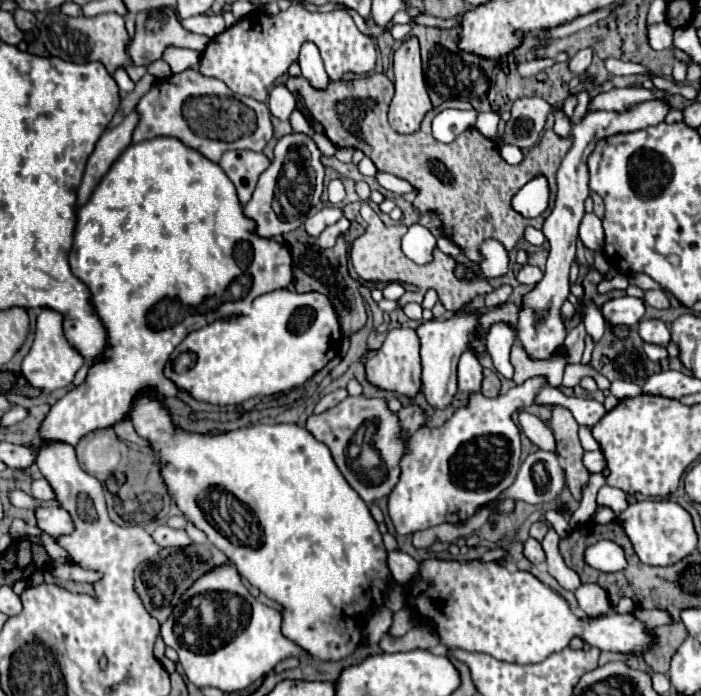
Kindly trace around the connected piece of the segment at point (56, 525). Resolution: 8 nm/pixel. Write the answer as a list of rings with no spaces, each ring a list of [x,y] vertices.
[[[35,508],[35,518],[37,526],[53,538],[73,532],[71,516],[63,508]]]

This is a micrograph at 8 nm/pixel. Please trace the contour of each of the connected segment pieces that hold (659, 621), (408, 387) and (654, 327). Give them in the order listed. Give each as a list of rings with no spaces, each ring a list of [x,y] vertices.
[[[637,608],[633,612],[647,628],[657,628],[657,626],[663,626],[663,624],[671,624],[671,614],[669,612],[663,612],[663,610],[657,610],[657,608],[651,608],[651,610],[645,610],[645,608]]]
[[[395,328],[387,334],[383,346],[377,354],[367,360],[367,380],[383,390],[395,390],[405,396],[415,396],[421,388],[421,358],[419,358],[419,338],[413,328]]]
[[[641,320],[637,332],[643,338],[643,342],[651,342],[651,344],[659,344],[659,346],[667,346],[671,340],[669,328],[661,320]]]

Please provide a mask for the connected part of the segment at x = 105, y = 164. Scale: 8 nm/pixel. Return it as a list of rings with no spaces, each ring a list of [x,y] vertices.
[[[133,110],[125,116],[125,120],[103,132],[99,138],[93,154],[89,156],[81,186],[77,190],[77,204],[85,204],[93,192],[93,188],[99,184],[99,180],[105,176],[105,172],[111,168],[111,164],[119,158],[119,154],[131,144],[131,136],[139,124],[139,112]]]

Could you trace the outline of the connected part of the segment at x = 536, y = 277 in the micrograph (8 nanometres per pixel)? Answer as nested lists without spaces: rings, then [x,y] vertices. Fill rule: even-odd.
[[[525,264],[521,270],[519,270],[519,274],[517,274],[517,280],[521,282],[521,284],[539,284],[539,280],[543,278],[543,272],[537,268],[537,266],[529,266],[529,264]]]

